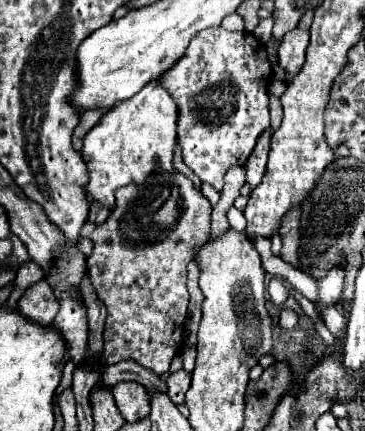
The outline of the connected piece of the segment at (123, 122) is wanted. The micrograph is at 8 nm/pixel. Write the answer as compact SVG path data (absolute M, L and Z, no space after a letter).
M153 80L143 86L129 100L117 102L113 110L109 110L101 122L89 130L83 138L81 156L87 164L89 182L83 186L89 204L97 202L105 208L115 206L115 190L127 184L141 186L147 176L157 170L175 170L173 168L173 148L177 140L175 124L177 122L177 106L165 88Z

